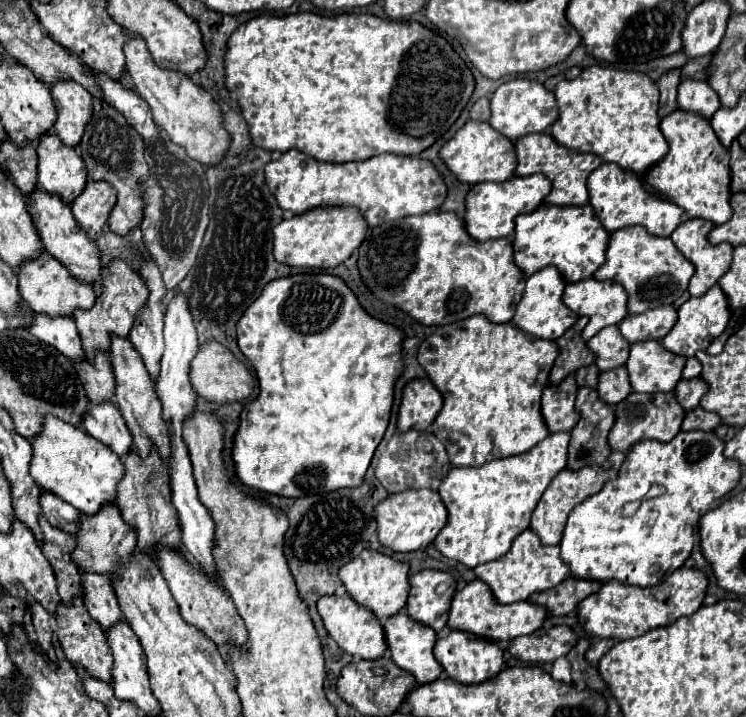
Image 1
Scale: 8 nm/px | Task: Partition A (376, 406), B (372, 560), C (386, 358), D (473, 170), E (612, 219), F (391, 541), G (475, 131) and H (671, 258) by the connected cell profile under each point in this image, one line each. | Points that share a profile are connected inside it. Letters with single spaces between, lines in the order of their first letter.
A C
B
D G
E
F
H

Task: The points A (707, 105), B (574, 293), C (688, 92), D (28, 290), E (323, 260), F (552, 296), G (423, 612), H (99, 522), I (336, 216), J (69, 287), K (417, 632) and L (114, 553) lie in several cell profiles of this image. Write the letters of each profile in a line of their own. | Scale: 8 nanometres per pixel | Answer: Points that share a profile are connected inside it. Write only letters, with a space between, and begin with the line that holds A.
A C
B
D J
E I
F
G
H L
K

